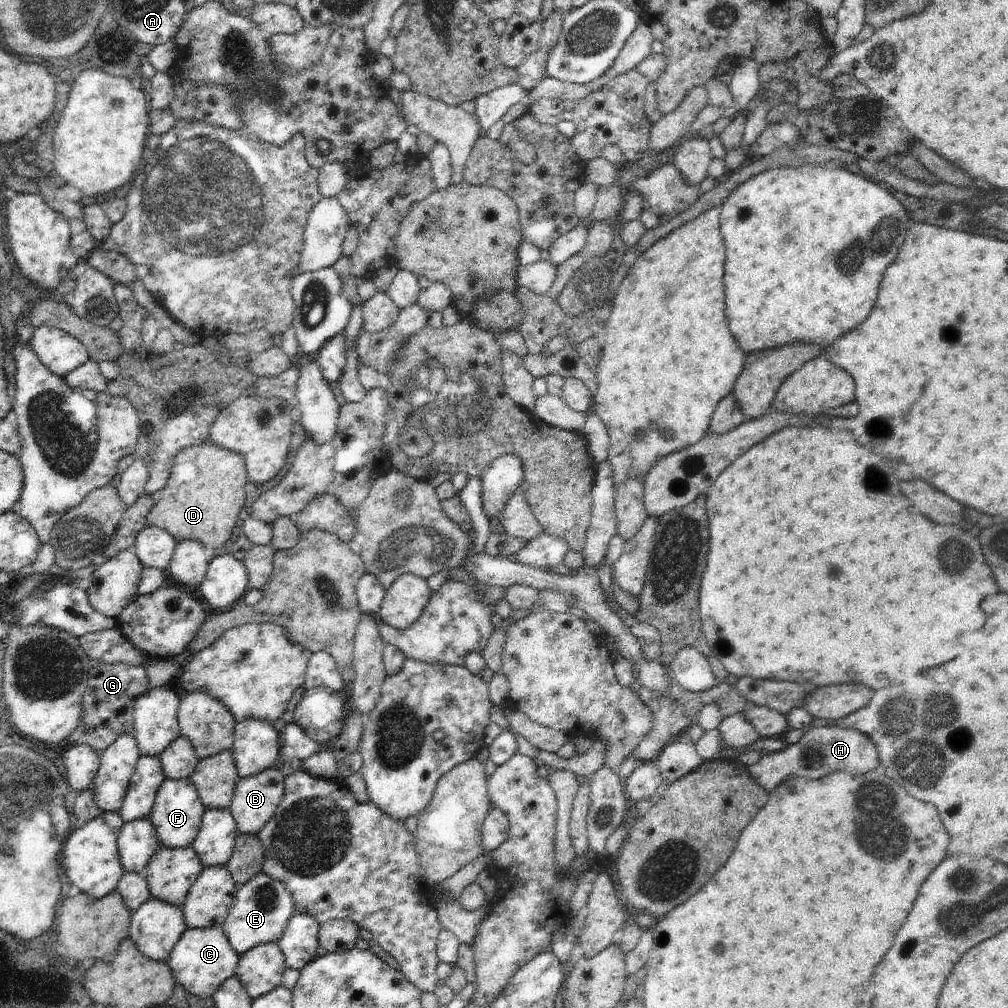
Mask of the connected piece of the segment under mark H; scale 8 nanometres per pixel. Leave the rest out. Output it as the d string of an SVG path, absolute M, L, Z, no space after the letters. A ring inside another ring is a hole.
M818 726L810 728L798 742L785 749L763 754L756 764L750 765L746 770L754 778L754 782L762 786L767 793L771 793L782 781L792 777L820 780L836 772L850 772L852 776L862 776L878 766L878 749L869 735L837 726Z

